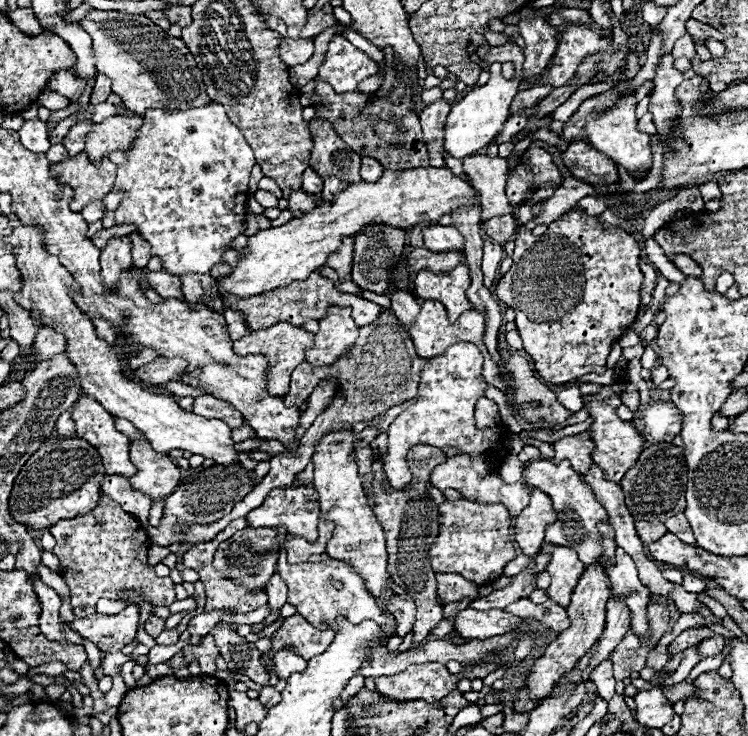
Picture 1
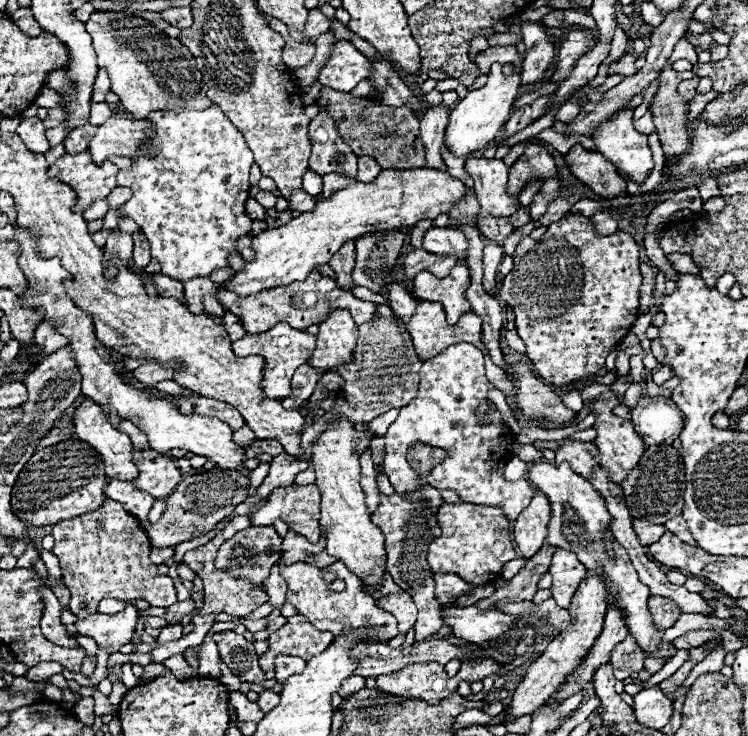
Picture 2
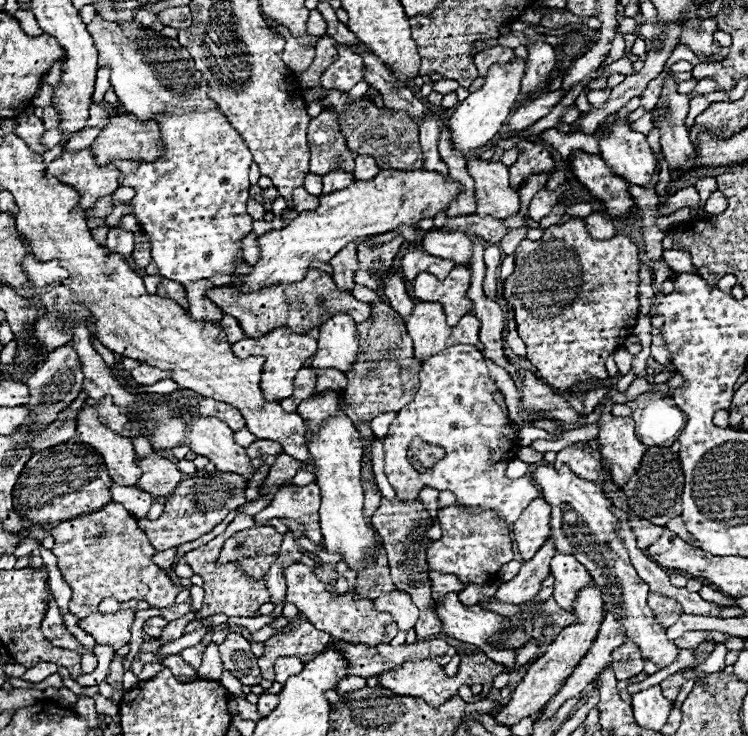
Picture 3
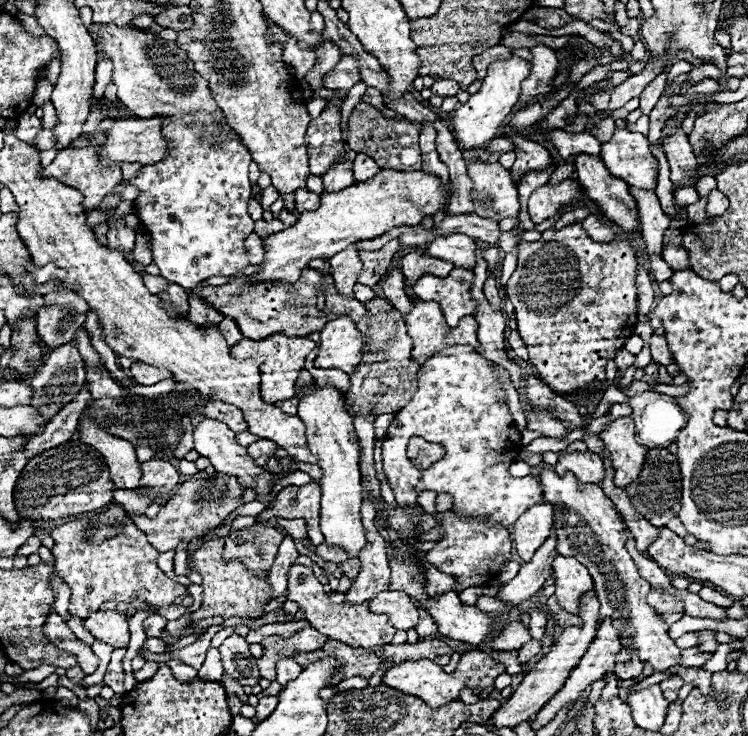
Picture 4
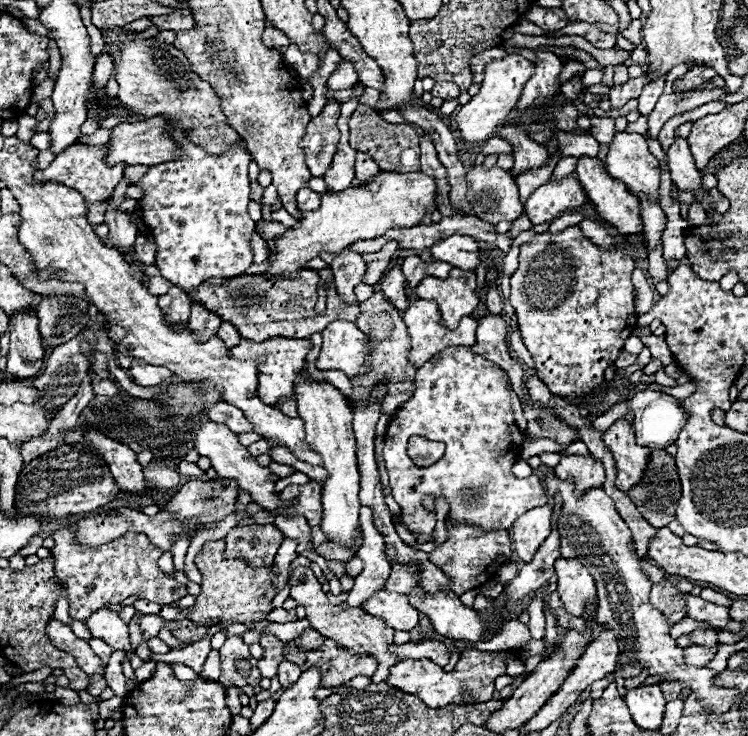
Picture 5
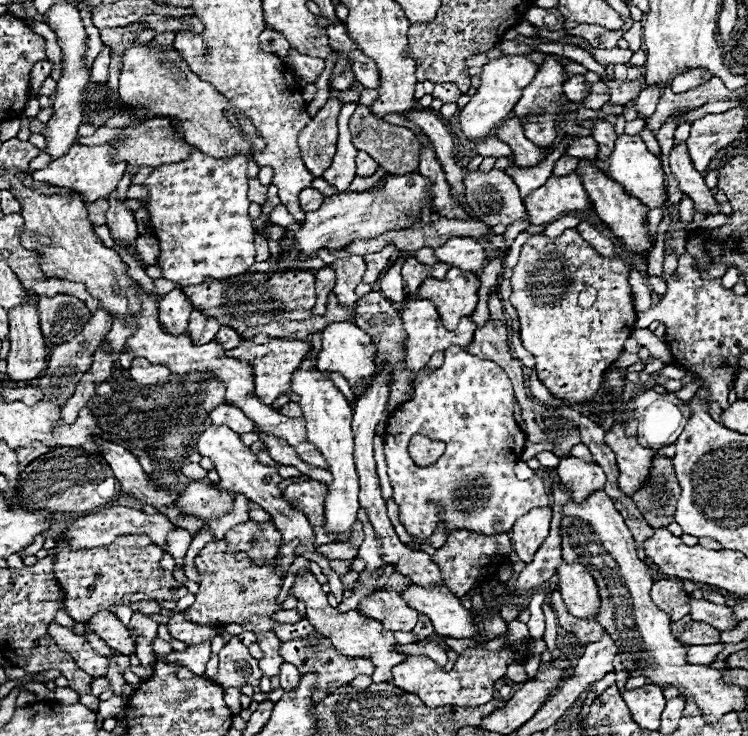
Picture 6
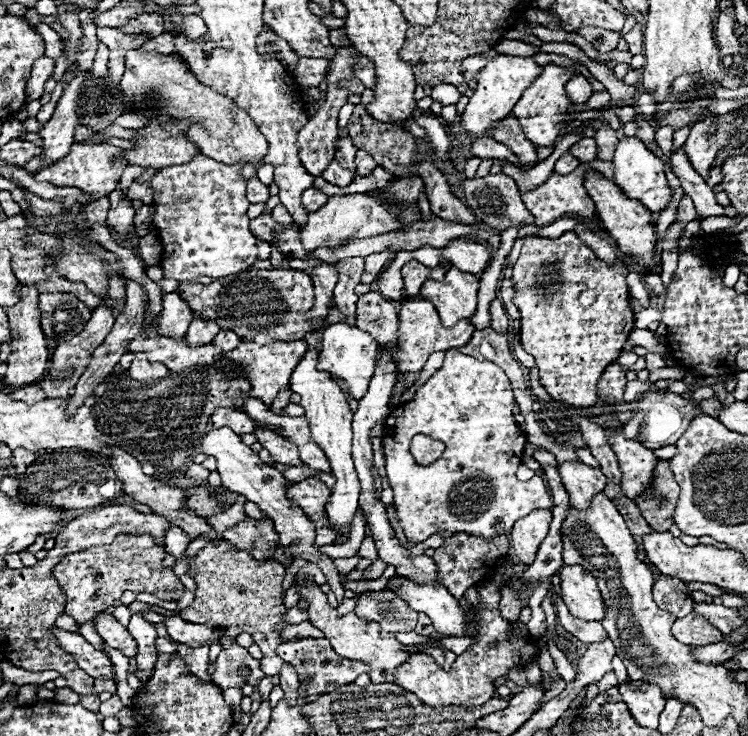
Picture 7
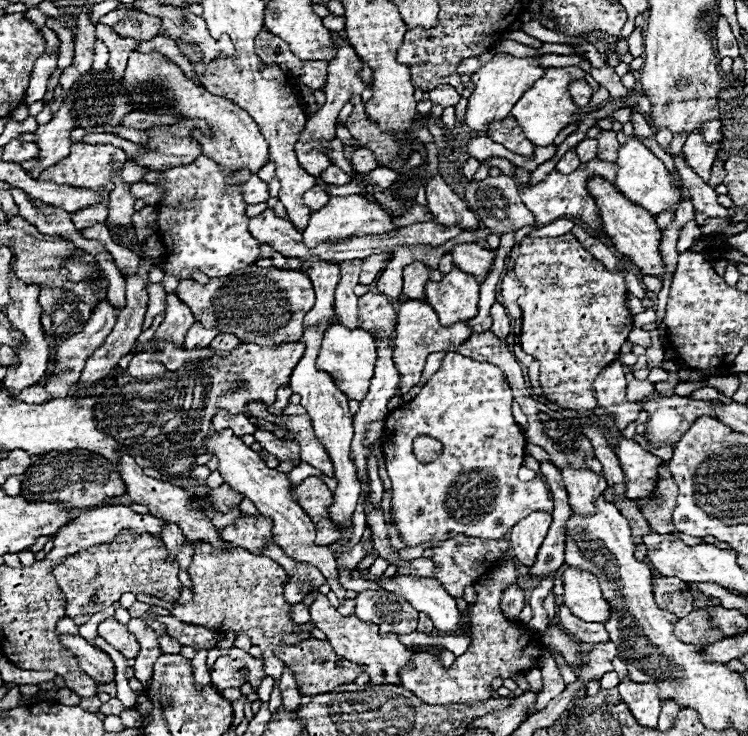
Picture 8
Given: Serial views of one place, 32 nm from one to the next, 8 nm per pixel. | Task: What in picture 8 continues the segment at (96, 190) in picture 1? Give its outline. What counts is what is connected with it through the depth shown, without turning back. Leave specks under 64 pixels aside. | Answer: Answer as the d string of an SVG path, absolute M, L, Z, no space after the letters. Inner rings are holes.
M72 144L70 154L62 158L58 164L46 168L38 180L42 182L54 182L60 186L76 186L76 188L88 188L88 190L114 190L114 176L122 172L126 164L126 152L122 148L116 148L112 144Z

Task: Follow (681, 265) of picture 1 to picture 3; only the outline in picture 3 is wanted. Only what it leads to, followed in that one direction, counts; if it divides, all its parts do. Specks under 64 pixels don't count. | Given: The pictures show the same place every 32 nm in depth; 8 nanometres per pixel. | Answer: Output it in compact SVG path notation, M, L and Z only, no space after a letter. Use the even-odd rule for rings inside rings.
M668 250L664 251L663 258L668 262L668 266L670 266L674 272L692 272L692 274L696 274L694 264L690 262L690 254L688 254L688 252Z

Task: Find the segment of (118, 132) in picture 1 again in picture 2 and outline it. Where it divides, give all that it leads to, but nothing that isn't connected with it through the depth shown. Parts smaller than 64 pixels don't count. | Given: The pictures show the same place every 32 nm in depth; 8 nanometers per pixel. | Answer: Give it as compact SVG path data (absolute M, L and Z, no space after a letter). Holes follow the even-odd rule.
M112 116L102 126L96 126L96 134L90 140L90 156L96 164L102 164L112 154L120 156L132 156L138 146L140 138L144 136L146 120L138 118L124 118L124 116Z

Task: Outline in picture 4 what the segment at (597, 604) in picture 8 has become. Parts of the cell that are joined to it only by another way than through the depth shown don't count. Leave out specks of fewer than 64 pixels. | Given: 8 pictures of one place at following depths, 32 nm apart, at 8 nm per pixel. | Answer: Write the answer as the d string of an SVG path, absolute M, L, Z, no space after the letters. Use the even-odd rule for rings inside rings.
M558 554L552 562L552 570L556 576L556 598L558 604L570 614L578 614L578 596L586 590L592 590L592 576L574 556Z

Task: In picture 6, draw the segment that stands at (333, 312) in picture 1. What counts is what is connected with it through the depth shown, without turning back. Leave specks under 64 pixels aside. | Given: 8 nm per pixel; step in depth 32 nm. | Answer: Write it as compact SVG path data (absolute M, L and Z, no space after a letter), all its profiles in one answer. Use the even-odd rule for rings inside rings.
M332 322L328 328L322 330L322 350L316 358L316 368L318 370L328 370L328 372L340 372L346 376L346 380L350 382L352 390L362 390L362 386L358 386L358 382L362 382L362 378L370 376L374 370L372 364L374 358L374 344L370 340L370 336L366 332L362 332L354 322Z

